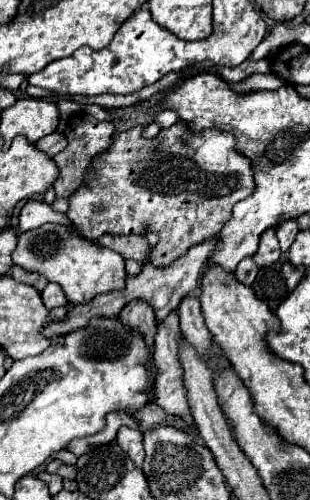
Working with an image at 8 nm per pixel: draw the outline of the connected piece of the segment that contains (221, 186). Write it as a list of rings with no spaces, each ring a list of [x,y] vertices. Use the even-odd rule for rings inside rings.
[[[178,121],[170,129],[160,131],[156,139],[148,141],[142,137],[142,127],[134,127],[116,135],[112,149],[88,167],[84,185],[68,199],[68,217],[74,221],[80,235],[90,241],[104,234],[158,233],[150,263],[154,267],[168,267],[190,247],[212,239],[214,213],[230,213],[230,203],[242,199],[242,179],[252,179],[252,163],[234,149],[234,135],[228,131],[204,129],[200,133],[190,133],[186,125]],[[98,205],[104,205],[104,209],[94,211]]]

